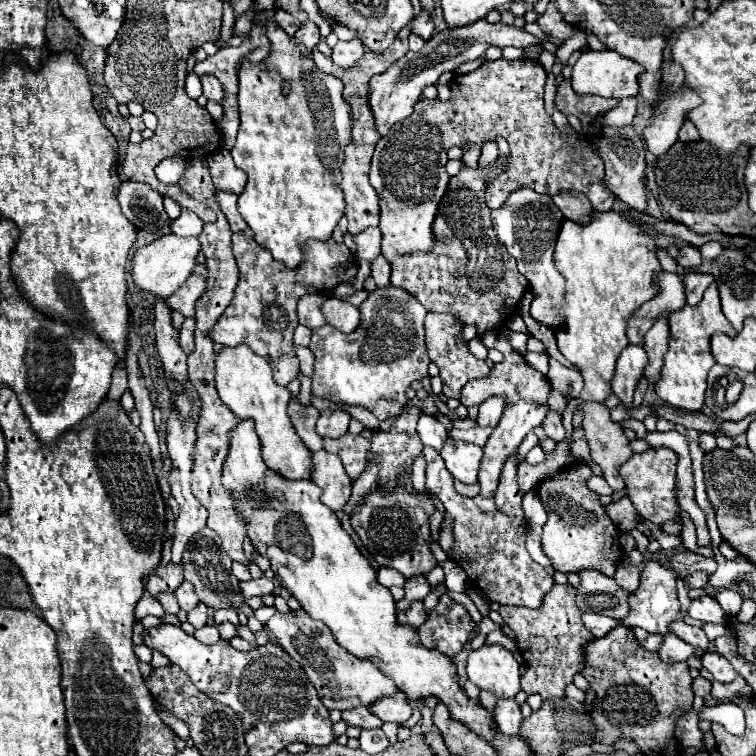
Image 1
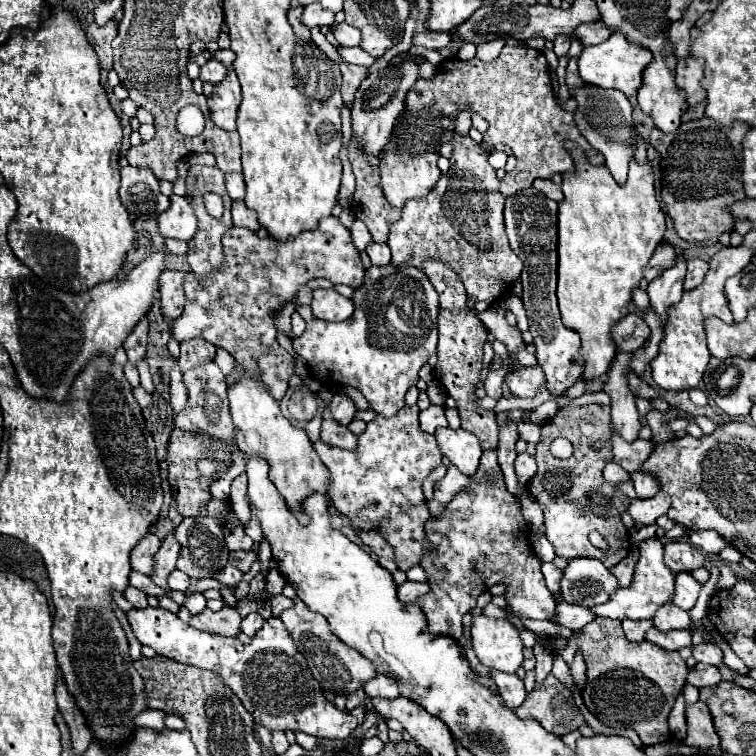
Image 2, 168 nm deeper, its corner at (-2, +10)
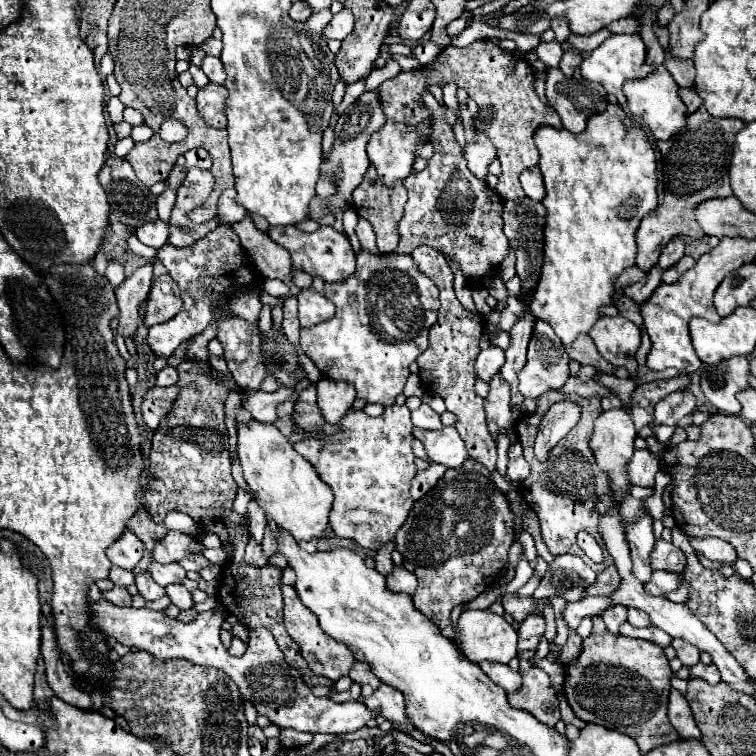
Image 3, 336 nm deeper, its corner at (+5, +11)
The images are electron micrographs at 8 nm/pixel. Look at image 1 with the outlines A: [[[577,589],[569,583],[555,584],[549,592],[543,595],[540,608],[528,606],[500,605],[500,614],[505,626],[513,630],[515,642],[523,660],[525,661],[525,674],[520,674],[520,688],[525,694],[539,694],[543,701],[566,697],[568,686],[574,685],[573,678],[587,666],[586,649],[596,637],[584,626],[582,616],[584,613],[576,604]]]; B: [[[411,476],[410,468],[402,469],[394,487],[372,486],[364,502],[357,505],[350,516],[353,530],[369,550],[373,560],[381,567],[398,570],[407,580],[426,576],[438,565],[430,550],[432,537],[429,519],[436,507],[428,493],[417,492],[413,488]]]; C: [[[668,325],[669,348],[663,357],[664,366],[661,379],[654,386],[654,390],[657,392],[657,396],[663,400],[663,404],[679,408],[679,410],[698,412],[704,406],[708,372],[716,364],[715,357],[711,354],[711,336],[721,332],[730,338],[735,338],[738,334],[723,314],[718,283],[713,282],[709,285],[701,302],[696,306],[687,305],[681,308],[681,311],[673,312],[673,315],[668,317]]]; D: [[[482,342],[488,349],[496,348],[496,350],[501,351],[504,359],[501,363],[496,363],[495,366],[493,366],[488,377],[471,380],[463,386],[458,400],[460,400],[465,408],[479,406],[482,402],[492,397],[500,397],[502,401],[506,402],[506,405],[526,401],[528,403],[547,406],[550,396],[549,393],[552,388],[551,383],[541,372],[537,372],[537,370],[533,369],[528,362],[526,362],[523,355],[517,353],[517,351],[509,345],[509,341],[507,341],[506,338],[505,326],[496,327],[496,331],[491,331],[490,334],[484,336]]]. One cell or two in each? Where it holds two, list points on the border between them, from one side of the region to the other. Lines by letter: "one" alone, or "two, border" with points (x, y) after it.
A: one
B: one
C: one
D: one

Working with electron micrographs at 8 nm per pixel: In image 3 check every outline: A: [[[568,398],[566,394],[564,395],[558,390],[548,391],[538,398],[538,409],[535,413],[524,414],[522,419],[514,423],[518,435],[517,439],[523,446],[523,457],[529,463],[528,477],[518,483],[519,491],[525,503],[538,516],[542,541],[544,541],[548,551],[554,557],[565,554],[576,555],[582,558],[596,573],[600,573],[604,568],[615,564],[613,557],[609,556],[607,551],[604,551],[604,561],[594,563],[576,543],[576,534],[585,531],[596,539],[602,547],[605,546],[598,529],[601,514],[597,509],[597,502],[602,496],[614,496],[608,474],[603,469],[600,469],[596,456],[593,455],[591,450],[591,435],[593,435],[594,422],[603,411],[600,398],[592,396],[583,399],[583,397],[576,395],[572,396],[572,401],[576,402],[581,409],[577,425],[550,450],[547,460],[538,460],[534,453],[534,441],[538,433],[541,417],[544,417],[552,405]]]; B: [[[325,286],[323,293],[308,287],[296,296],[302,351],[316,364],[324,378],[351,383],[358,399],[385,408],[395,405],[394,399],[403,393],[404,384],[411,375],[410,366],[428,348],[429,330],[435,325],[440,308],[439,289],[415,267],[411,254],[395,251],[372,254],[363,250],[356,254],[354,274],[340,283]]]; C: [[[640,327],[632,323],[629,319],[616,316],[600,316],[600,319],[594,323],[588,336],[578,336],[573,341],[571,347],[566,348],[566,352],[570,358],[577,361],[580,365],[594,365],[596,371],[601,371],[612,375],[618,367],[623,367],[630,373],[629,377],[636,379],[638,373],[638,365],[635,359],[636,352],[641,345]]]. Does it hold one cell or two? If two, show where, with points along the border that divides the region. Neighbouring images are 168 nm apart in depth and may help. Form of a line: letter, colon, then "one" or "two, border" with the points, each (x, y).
A: one
B: two, border (322, 294), (333, 302), (335, 306), (333, 315), (318, 324), (301, 328)
C: two, border (588, 335), (597, 351), (616, 368)

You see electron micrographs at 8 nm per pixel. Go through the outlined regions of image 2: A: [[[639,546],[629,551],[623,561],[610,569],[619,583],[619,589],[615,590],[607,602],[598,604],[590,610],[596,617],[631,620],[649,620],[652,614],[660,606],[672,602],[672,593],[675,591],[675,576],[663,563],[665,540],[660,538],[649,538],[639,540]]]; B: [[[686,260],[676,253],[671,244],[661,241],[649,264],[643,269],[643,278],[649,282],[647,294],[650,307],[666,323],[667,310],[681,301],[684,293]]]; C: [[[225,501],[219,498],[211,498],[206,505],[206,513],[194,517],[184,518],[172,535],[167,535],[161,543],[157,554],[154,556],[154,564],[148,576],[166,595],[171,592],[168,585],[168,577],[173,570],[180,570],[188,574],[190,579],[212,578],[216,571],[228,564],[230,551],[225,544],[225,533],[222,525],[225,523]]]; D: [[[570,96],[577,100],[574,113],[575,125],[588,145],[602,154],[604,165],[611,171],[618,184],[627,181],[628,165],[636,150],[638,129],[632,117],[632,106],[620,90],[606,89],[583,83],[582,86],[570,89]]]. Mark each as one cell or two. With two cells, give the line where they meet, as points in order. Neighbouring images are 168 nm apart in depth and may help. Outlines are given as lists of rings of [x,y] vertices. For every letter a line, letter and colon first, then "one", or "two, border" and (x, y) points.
A: two, border (637, 549), (639, 555), (634, 566), (630, 584), (619, 587)
B: two, border (677, 254), (675, 260), (663, 269), (650, 283)
C: two, border (173, 533), (179, 544), (178, 557), (175, 563), (176, 568)
D: one

